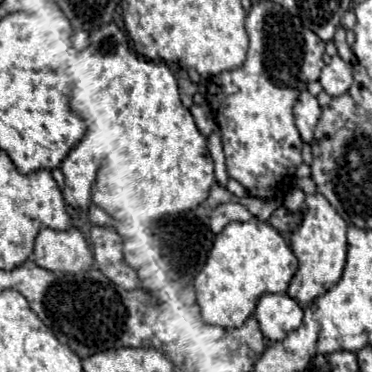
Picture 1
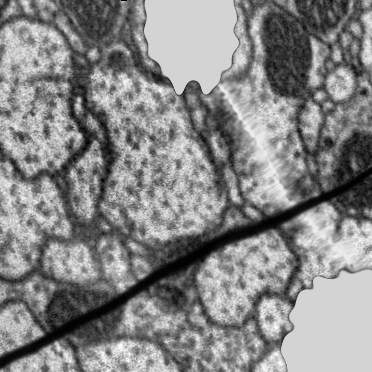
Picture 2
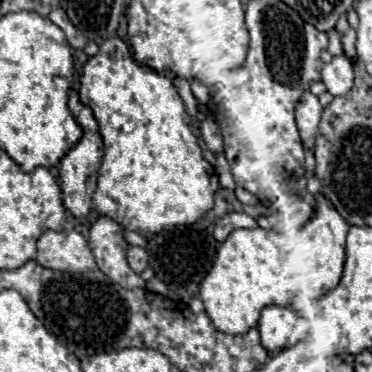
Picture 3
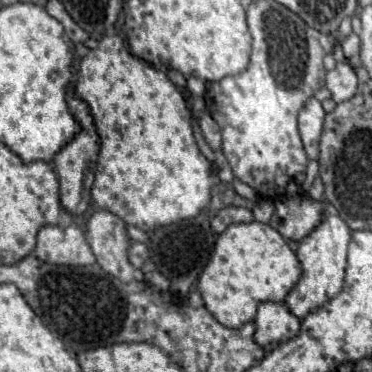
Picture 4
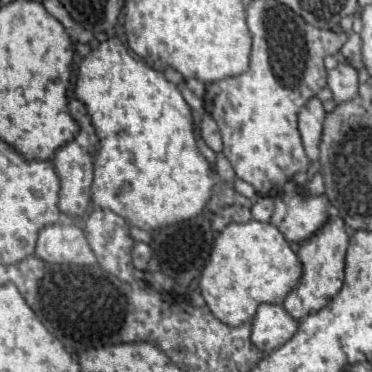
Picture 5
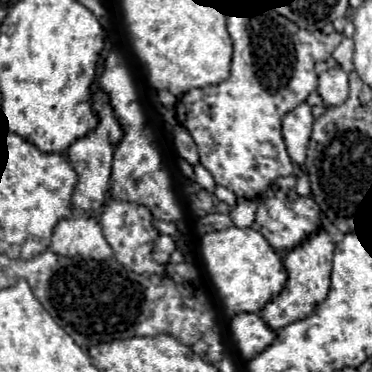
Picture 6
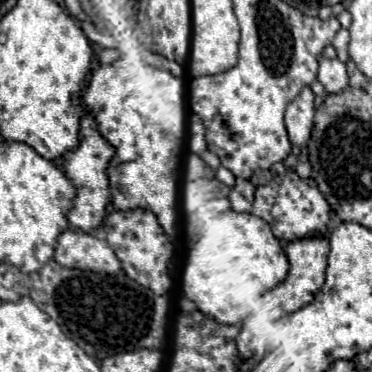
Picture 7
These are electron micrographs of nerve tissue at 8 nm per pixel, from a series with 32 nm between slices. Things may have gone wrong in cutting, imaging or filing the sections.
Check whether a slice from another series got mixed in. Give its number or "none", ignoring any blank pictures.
none

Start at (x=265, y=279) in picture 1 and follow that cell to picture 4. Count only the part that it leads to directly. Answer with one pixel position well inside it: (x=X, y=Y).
(x=252, y=264)

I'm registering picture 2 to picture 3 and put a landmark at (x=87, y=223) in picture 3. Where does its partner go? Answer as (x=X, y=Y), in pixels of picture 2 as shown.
(x=94, y=233)

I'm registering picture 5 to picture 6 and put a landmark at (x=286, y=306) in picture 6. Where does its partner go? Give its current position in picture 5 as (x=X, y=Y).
(x=303, y=299)

